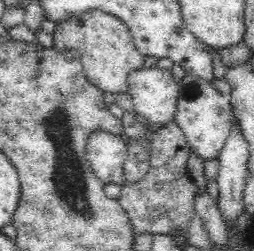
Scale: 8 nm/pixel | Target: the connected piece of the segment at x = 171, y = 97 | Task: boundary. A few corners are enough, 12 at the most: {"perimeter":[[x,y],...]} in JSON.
{"perimeter":[[171,71],[128,75],[136,113],[148,123],[174,121],[178,83]]}

